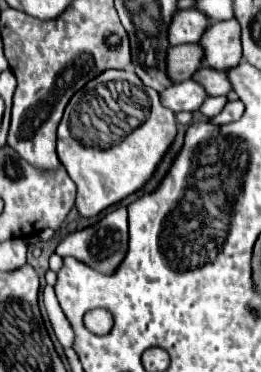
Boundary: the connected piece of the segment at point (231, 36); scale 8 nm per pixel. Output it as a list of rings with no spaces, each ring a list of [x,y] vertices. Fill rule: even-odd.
[[[235,19],[211,23],[199,41],[203,47],[203,65],[227,71],[241,61],[239,23]]]

